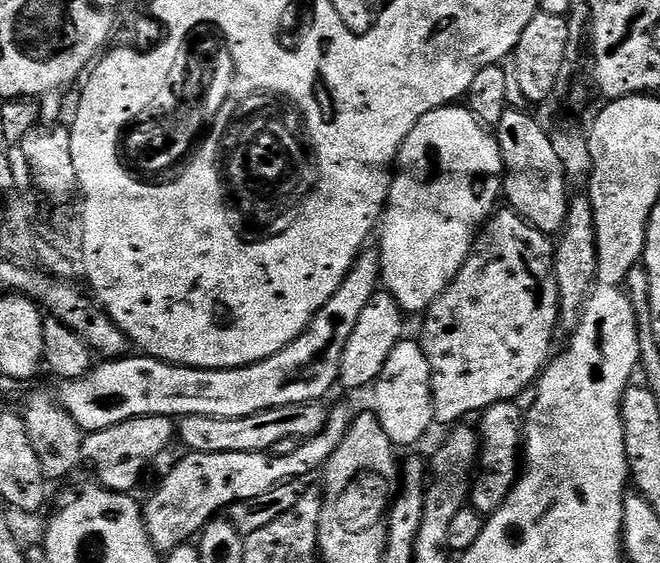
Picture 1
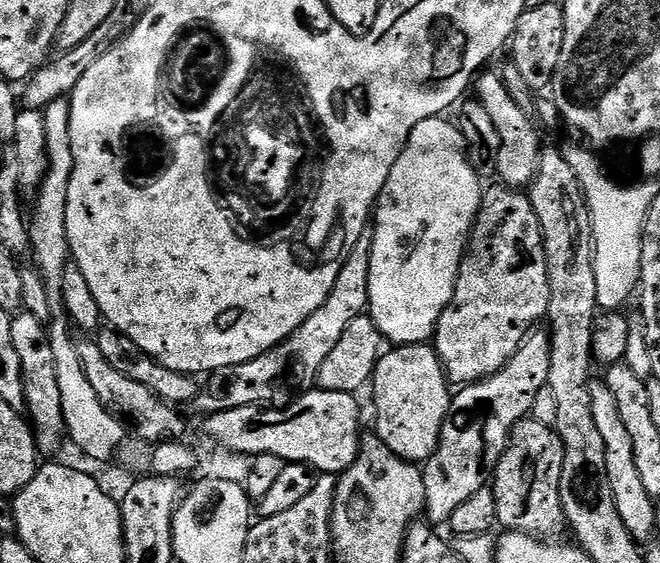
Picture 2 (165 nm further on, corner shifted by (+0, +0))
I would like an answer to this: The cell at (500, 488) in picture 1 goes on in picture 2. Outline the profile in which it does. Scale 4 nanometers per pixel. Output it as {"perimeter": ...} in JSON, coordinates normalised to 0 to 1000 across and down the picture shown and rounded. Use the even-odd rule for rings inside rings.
{"perimeter":[[[808,742],[786,746],[776,758],[776,774],[742,853],[753,933],[771,945],[794,945],[814,956],[853,954],[848,952],[858,945],[855,901],[848,890],[853,833],[855,794],[841,758]]]}

